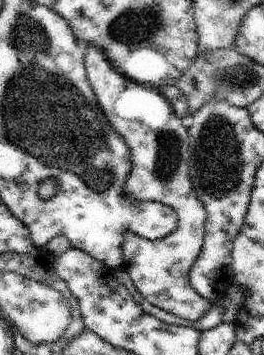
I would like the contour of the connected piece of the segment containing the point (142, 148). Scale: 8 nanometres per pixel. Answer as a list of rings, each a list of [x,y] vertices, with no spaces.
[[[92,45],[87,47],[84,61],[86,79],[104,111],[104,117],[130,149],[132,171],[124,183],[124,195],[130,201],[153,201],[170,206],[178,217],[178,229],[164,239],[154,241],[134,233],[124,233],[123,262],[119,268],[128,273],[142,297],[152,305],[180,319],[200,321],[208,315],[213,303],[198,295],[190,285],[190,269],[202,249],[207,213],[204,205],[198,201],[190,181],[187,128],[166,97],[160,95],[159,89],[140,85],[116,73],[102,49]]]

